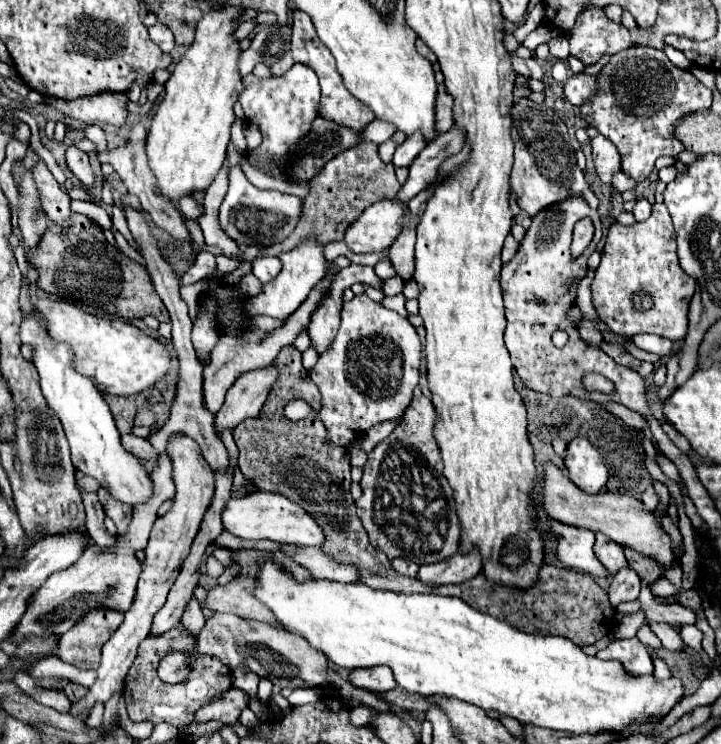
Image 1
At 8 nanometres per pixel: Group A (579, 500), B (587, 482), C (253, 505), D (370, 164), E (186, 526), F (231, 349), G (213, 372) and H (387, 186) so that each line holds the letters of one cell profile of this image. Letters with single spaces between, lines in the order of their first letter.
A
B
C
D H
E
F G

